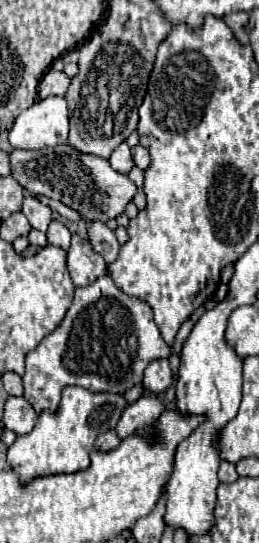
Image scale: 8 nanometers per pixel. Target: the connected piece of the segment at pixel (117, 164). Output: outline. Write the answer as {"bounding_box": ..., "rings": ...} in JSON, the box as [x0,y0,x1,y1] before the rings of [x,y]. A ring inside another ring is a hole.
{"bounding_box":[110,143,134,173],"rings":[[[122,143],[114,149],[114,153],[110,155],[110,165],[120,173],[130,173],[130,169],[134,167],[134,161],[132,161],[130,147],[126,143]]]}

